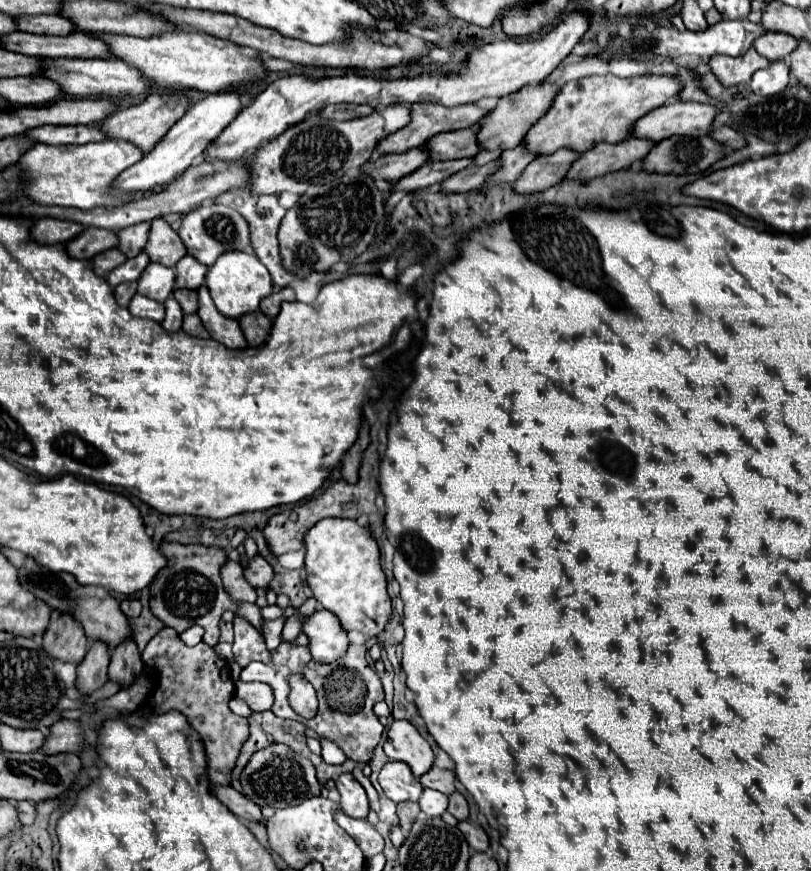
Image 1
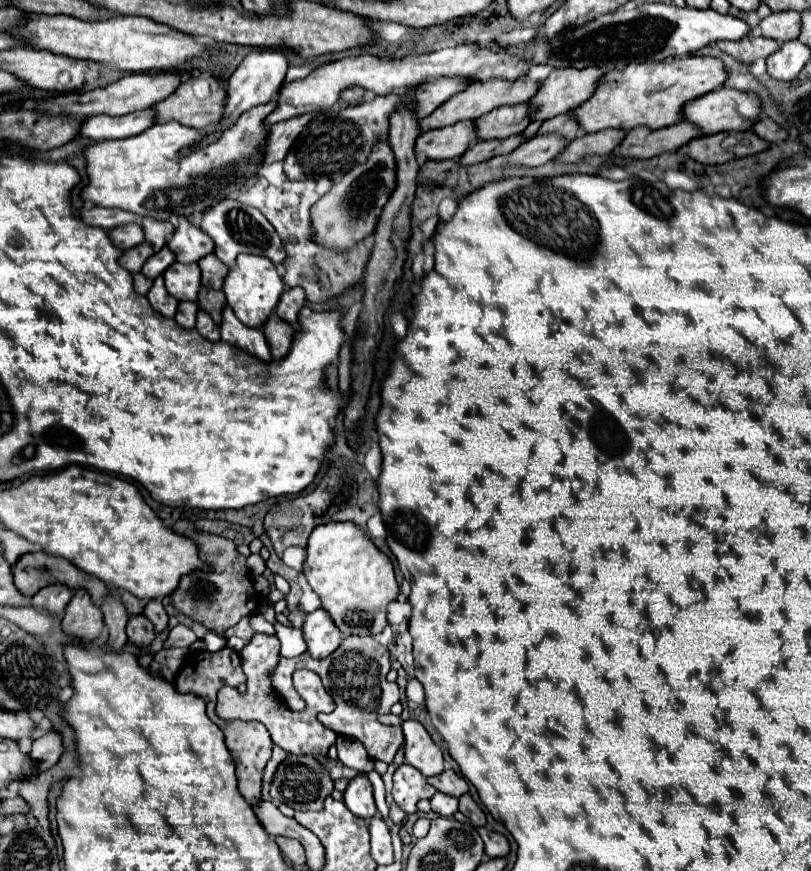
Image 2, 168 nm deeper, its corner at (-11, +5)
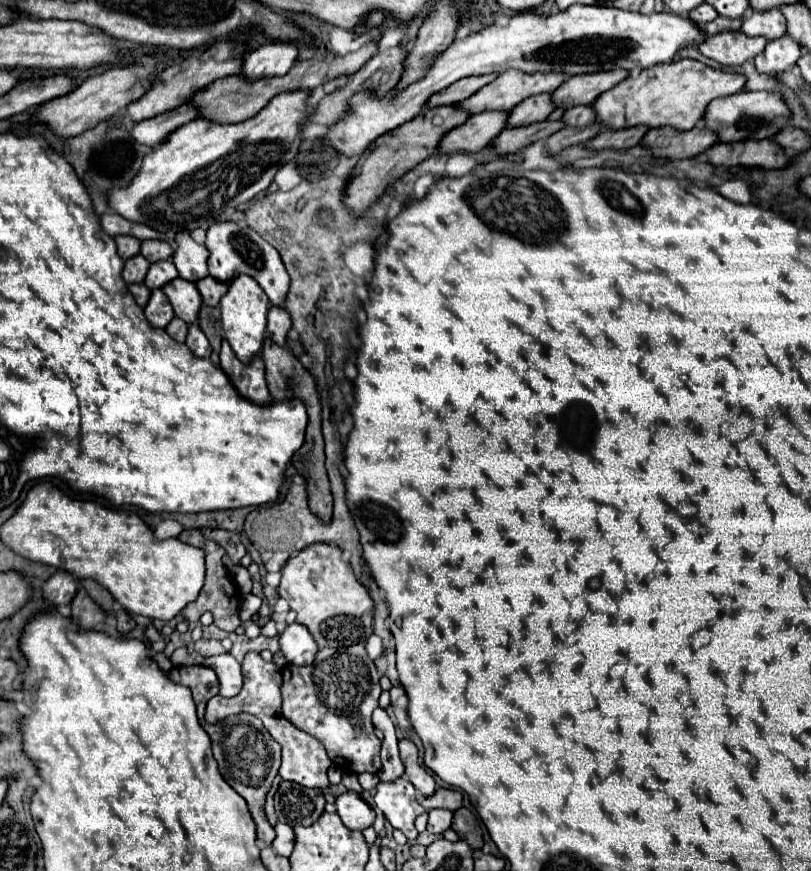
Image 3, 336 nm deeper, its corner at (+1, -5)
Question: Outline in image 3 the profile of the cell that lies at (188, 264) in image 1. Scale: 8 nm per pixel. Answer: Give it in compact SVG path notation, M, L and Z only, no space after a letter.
M207 276L207 278L203 278L201 282L197 282L197 288L199 288L199 292L201 292L205 304L209 304L209 306L217 306L219 300L221 300L221 296L227 292L229 284L219 282L219 280Z

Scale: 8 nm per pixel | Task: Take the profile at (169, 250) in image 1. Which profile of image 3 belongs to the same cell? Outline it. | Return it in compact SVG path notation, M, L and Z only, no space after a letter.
M187 232L185 234L177 234L175 236L175 244L177 250L173 254L173 262L179 270L179 276L189 280L189 282L197 282L205 276L209 276L207 272L207 248L197 244Z

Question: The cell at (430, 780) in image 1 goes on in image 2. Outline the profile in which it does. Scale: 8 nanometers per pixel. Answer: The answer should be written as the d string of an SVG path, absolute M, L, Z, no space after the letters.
M443 770L439 776L433 776L433 778L427 778L427 782L431 786L435 786L439 792L445 792L445 794L451 794L455 798L463 796L467 790L469 790L469 784L467 780L457 774L455 770Z

